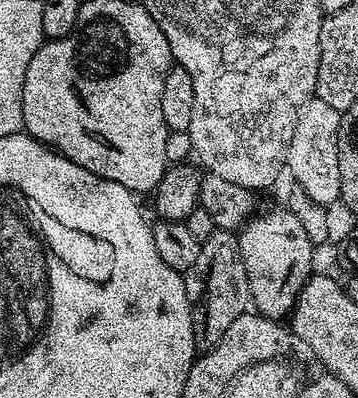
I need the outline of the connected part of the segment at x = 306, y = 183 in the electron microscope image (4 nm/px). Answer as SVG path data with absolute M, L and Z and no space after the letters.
M312 98L299 113L297 130L293 130L293 142L289 142L287 147L287 168L295 175L294 183L298 187L305 189L315 202L324 206L331 206L339 200L341 190L341 170L339 169L339 117L340 112L333 110L329 102L321 102L317 98Z

